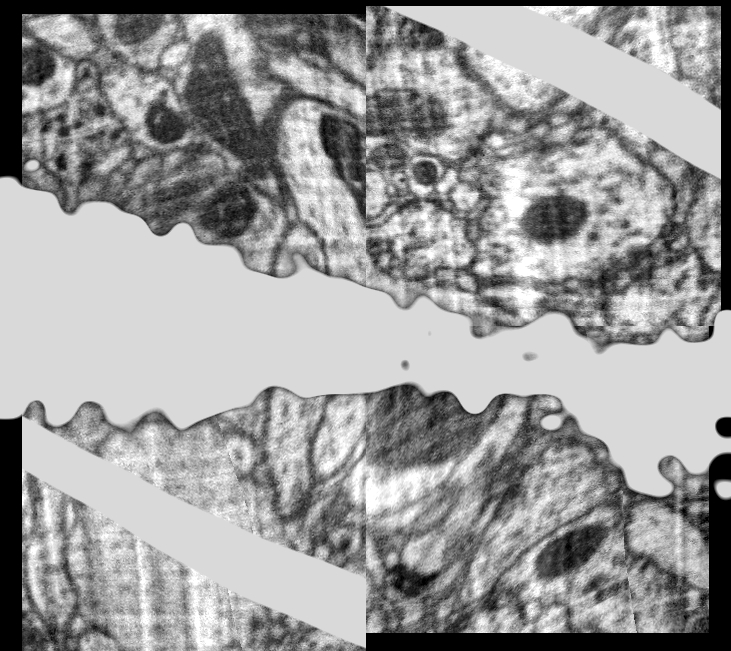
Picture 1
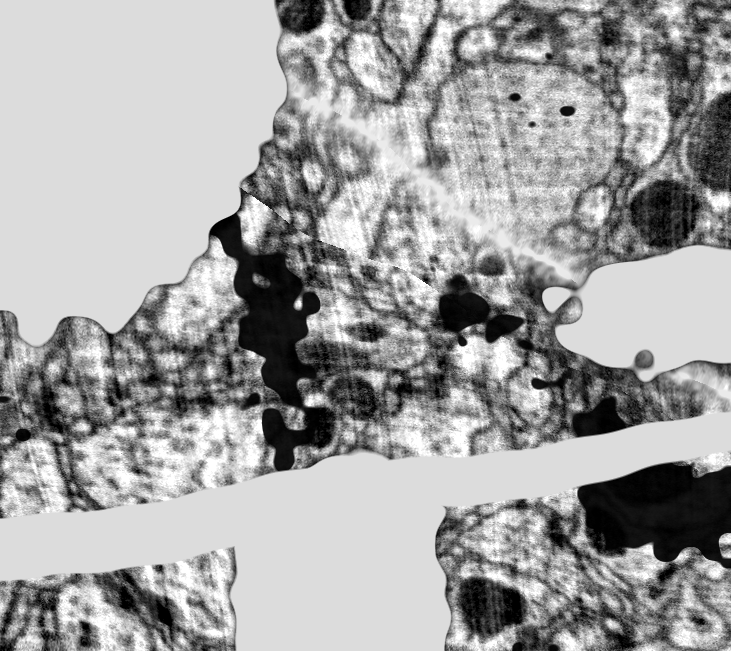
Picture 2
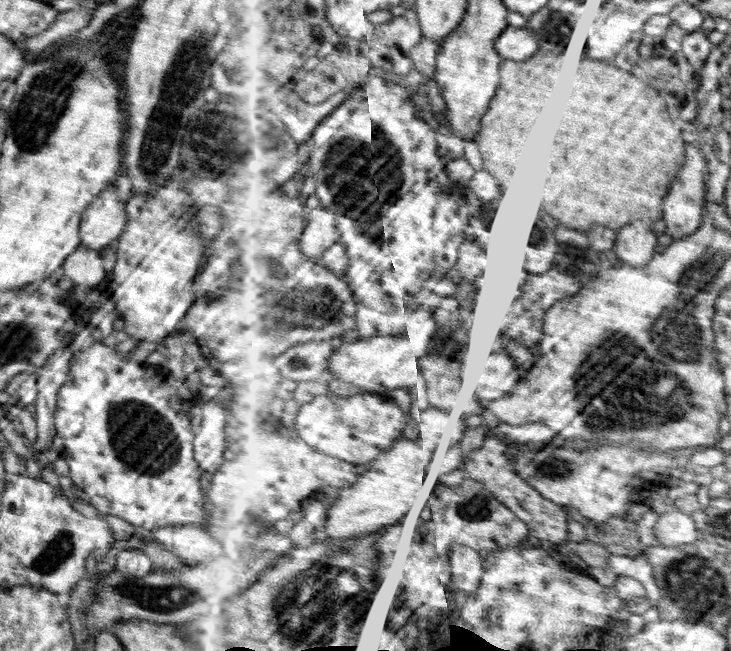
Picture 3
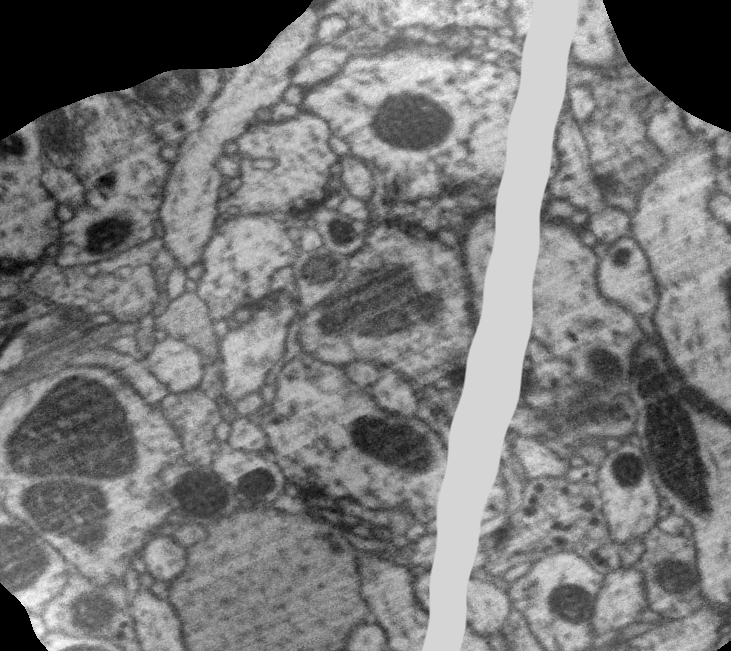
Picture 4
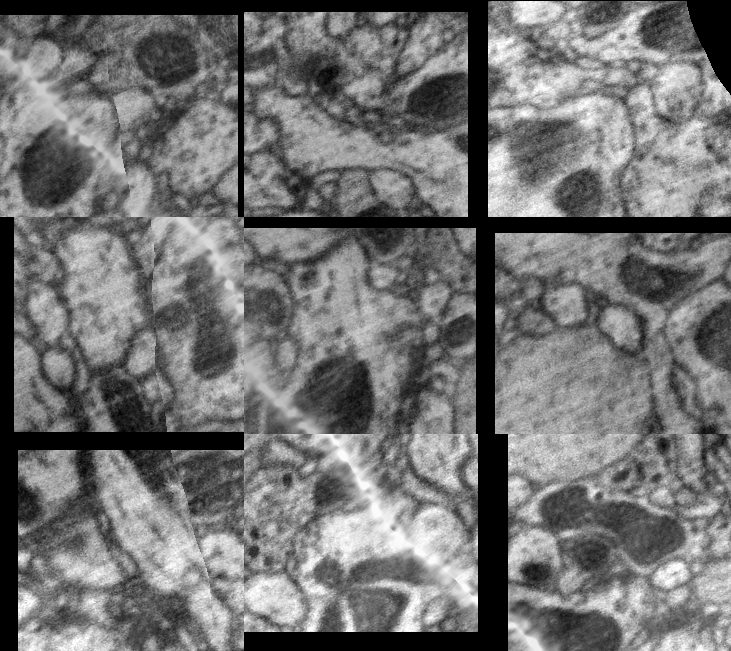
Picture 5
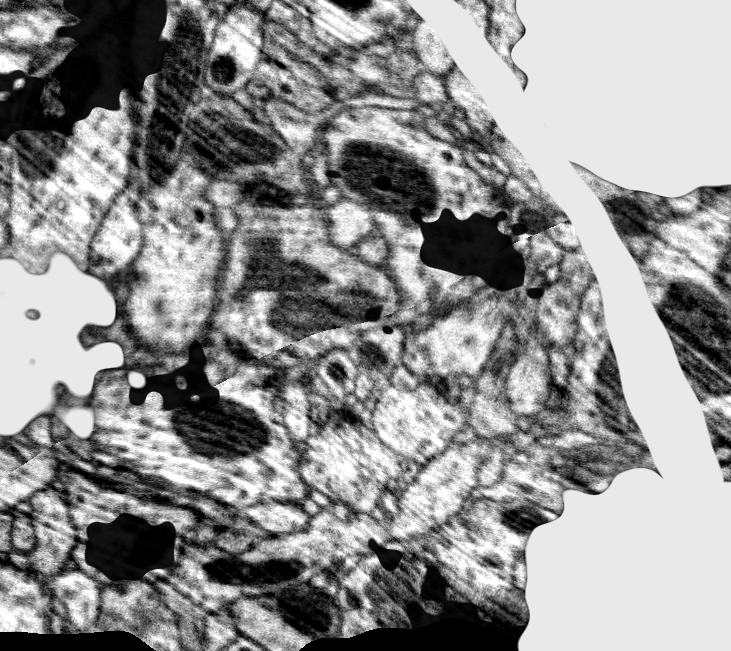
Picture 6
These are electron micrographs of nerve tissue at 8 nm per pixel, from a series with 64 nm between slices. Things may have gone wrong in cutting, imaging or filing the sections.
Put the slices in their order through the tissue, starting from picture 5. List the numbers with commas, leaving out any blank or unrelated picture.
5, 3, 6, 4, 1, 2

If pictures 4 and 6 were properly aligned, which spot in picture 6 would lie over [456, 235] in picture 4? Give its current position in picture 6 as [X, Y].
[207, 332]

